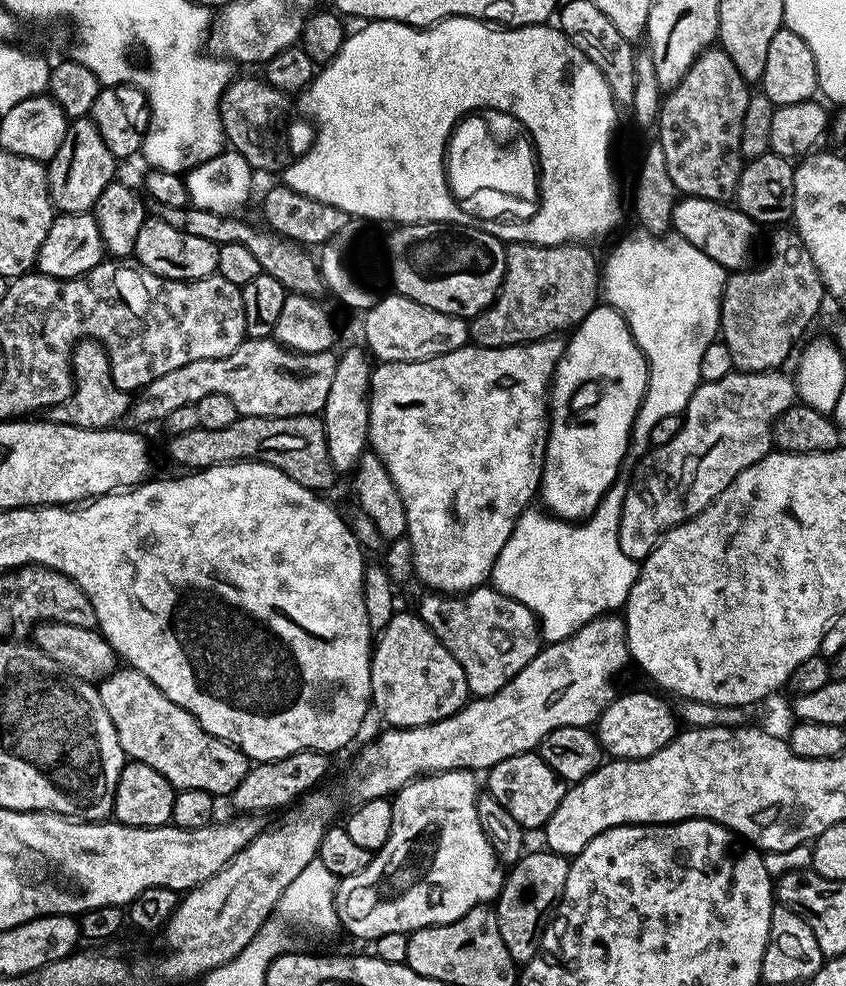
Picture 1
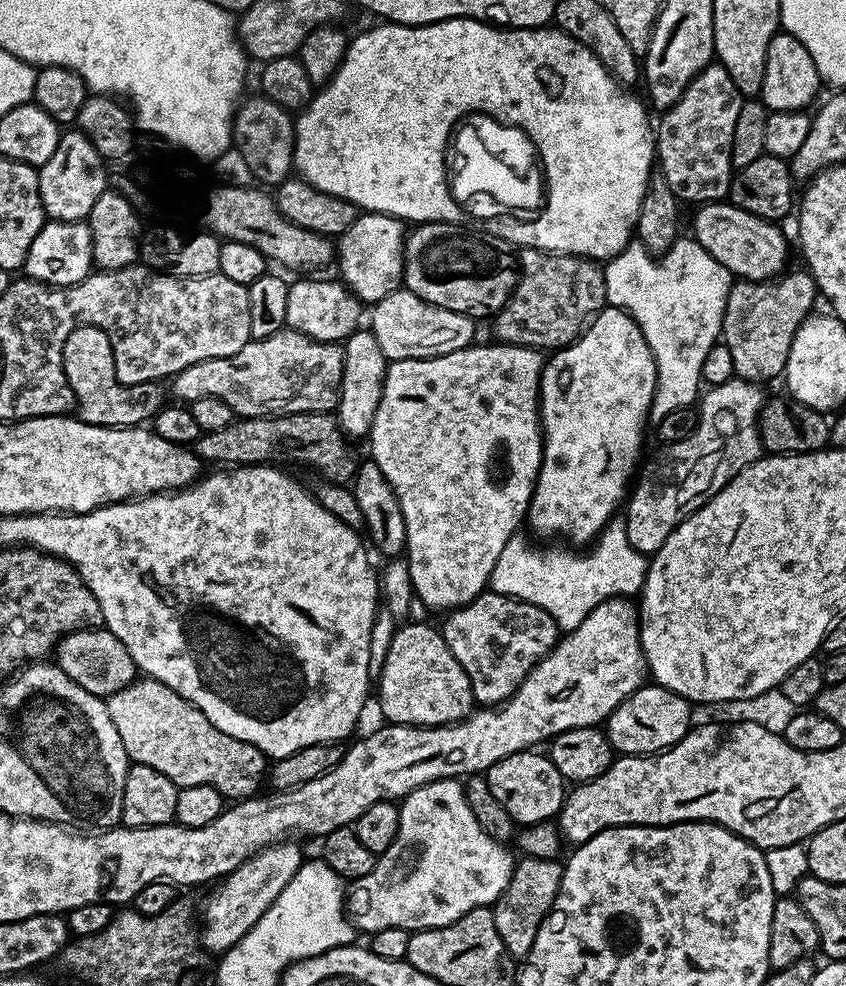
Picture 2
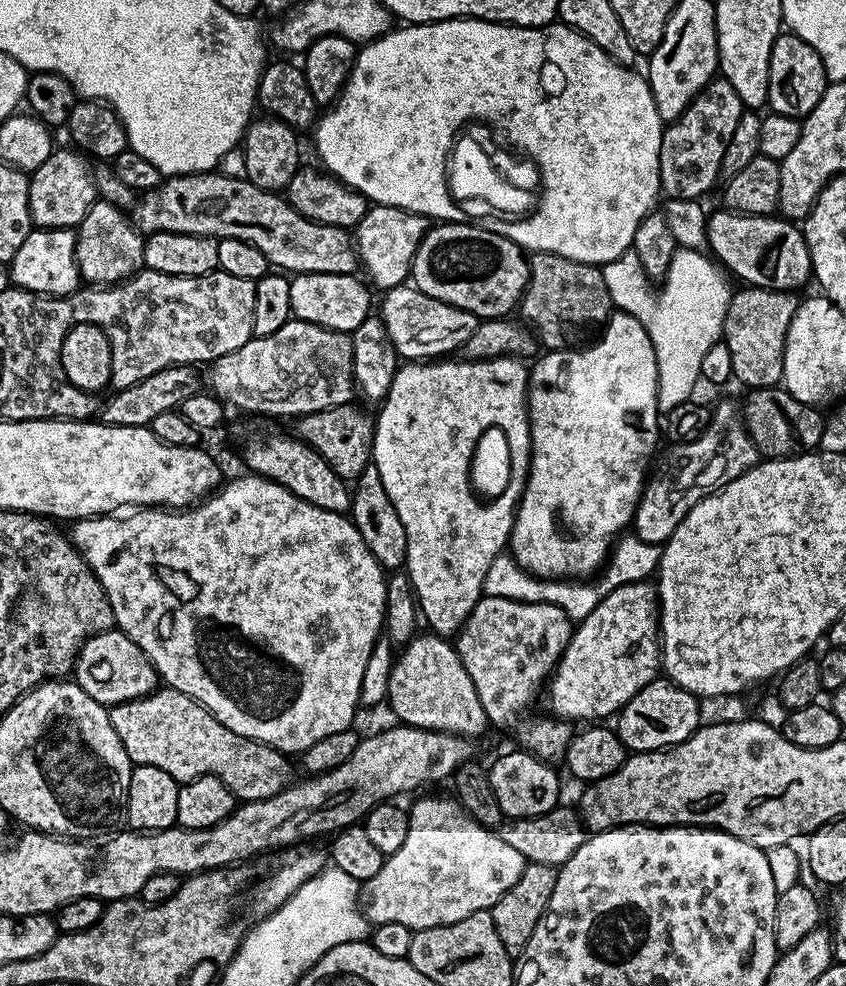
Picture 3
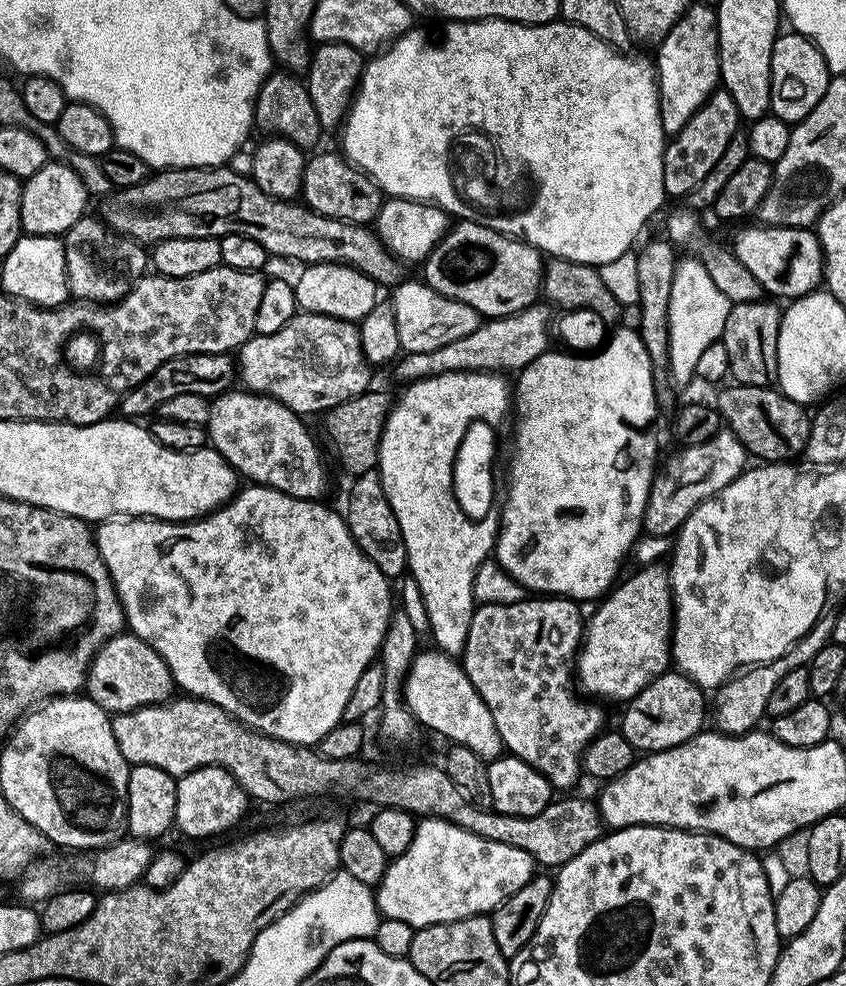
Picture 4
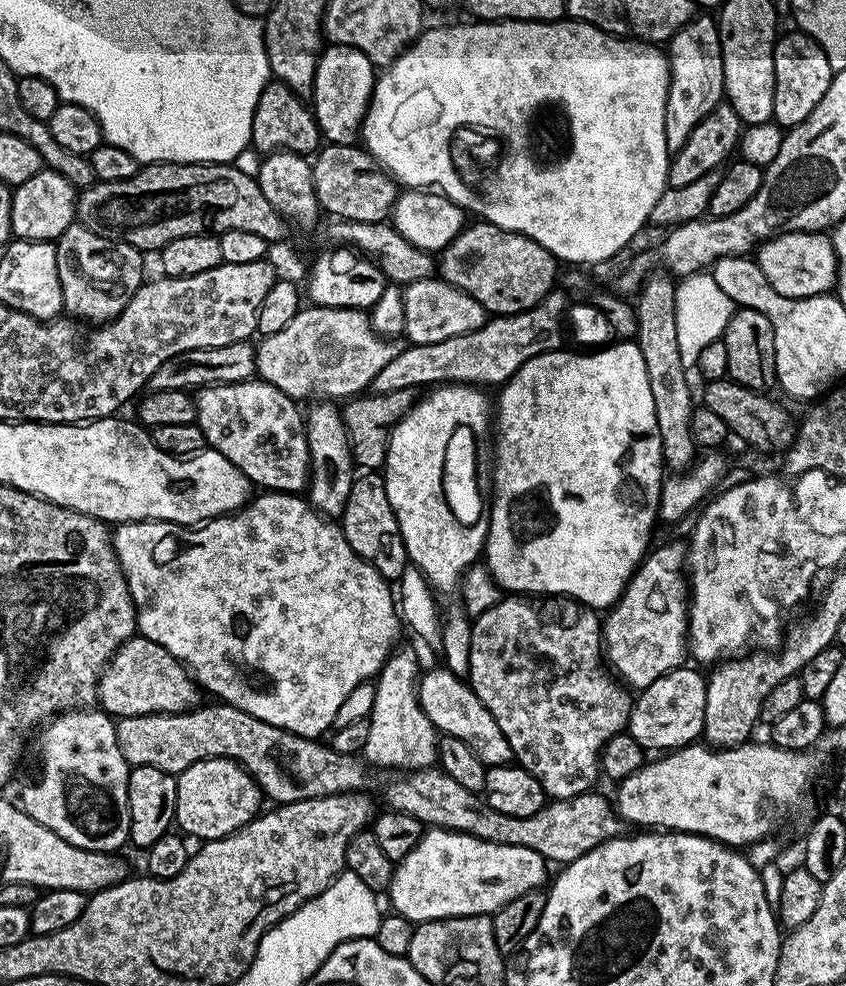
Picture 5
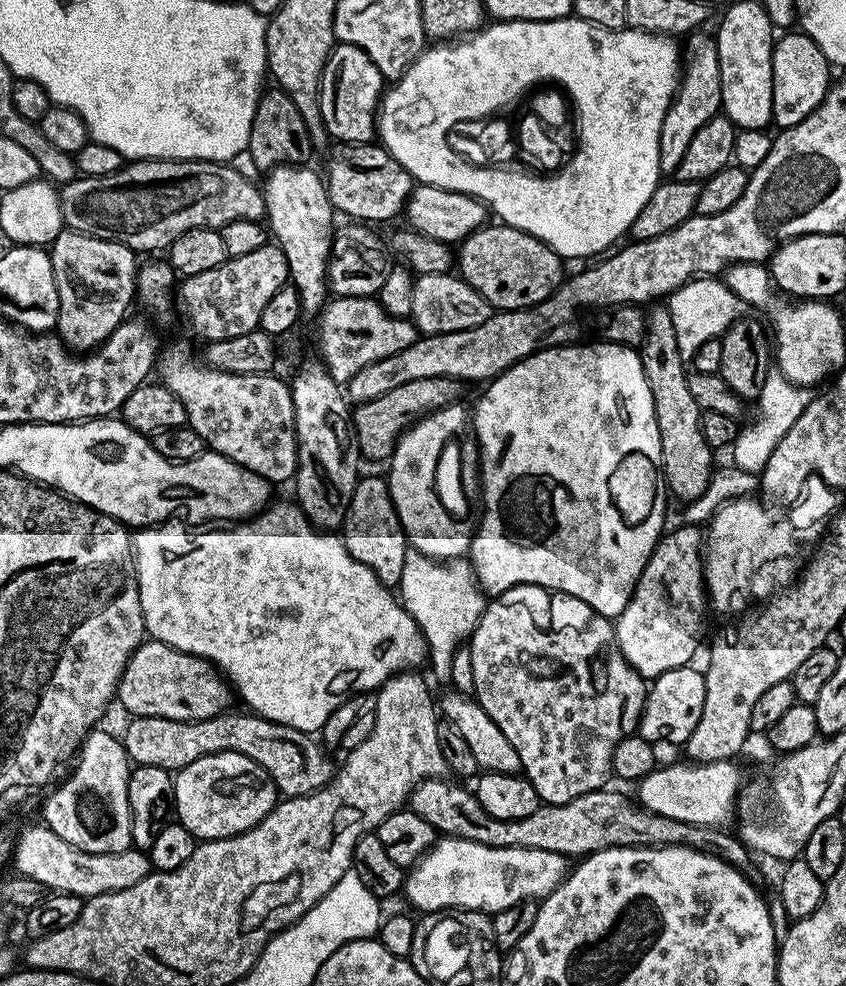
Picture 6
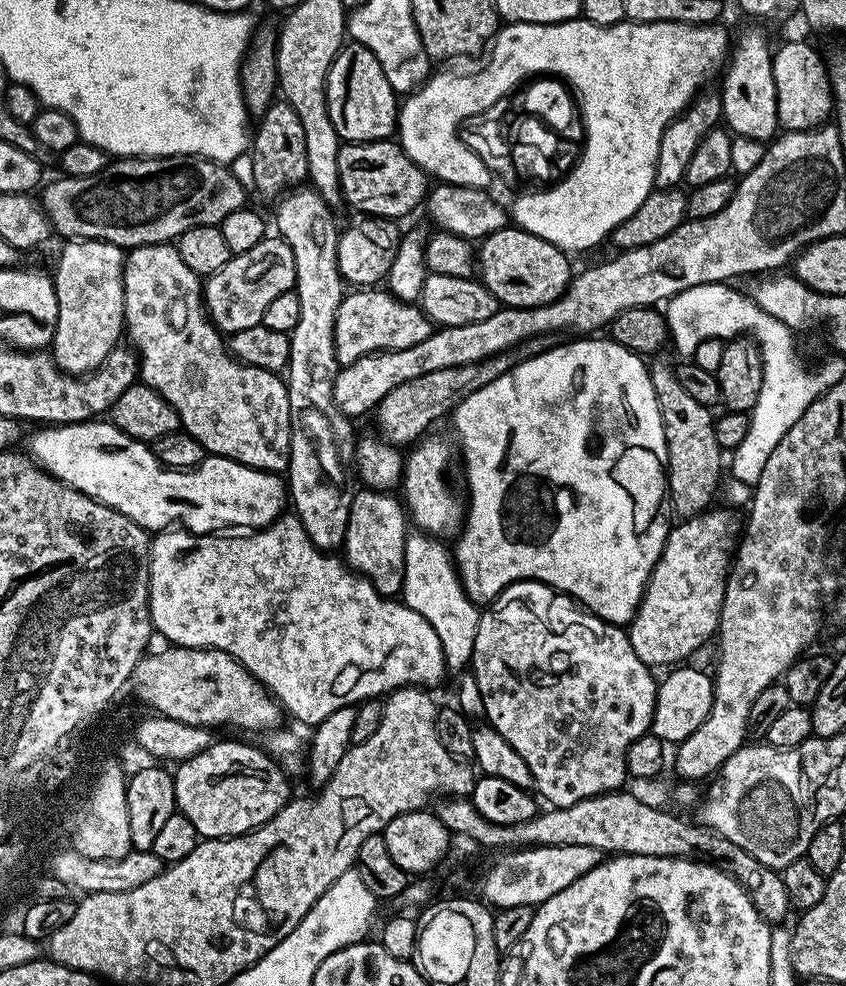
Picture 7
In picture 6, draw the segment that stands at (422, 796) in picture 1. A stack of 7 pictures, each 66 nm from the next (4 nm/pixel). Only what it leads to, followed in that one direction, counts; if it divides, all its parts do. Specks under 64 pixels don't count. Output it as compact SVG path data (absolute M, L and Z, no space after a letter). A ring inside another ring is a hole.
M450 836L437 839L412 865L402 892L418 911L432 912L428 914L445 910L495 914L514 906L514 902L539 901L548 896L564 881L569 868L566 857L550 850L495 848Z

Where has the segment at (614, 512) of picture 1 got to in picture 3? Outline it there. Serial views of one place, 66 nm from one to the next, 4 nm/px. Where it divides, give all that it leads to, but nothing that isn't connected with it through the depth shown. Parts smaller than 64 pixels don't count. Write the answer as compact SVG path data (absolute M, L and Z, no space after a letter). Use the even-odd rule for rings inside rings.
M635 534L621 535L615 541L602 571L595 577L596 584L581 582L576 578L542 580L538 576L531 576L525 568L520 568L511 554L501 554L494 558L494 562L490 562L490 570L484 579L483 595L517 600L523 604L553 604L568 615L569 621L579 622L586 618L586 614L590 614L590 610L594 610L594 606L598 606L602 596L610 594L618 586L626 586L639 580L647 581L659 569L661 551L661 545L642 542L642 538Z

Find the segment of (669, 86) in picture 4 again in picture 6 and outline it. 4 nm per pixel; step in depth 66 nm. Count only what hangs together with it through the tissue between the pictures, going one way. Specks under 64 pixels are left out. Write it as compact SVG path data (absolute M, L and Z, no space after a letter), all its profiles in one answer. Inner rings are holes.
M697 30L683 41L682 48L682 75L680 87L676 89L676 97L672 105L666 110L666 118L662 118L662 130L658 134L658 158L660 170L664 174L675 174L678 162L690 147L690 141L710 118L721 115L722 109L722 74L718 62L716 37L707 31Z

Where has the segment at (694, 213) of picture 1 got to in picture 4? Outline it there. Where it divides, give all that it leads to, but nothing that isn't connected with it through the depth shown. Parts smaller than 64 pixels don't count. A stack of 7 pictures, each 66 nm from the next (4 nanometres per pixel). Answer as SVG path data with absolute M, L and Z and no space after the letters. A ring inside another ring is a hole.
M755 227L742 229L730 242L730 249L739 262L754 274L769 297L785 296L785 301L791 302L821 287L824 279L824 251L811 227Z

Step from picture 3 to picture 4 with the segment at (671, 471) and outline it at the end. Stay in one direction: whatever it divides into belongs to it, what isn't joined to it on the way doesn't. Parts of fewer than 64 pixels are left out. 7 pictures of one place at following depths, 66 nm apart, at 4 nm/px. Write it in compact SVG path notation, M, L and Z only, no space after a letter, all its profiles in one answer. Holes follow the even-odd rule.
M721 430L714 434L710 442L702 442L689 448L681 447L679 451L677 456L670 457L665 464L663 461L656 475L652 477L644 515L643 531L647 535L671 537L701 502L710 499L714 493L721 492L746 468L746 451L743 443L729 430Z

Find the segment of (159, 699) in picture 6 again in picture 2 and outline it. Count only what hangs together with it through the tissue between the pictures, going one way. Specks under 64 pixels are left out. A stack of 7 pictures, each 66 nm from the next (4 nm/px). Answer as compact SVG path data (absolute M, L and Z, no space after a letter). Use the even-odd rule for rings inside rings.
M105 627L69 632L61 637L54 650L57 667L78 682L87 693L107 698L135 681L138 669L129 650L121 640Z

